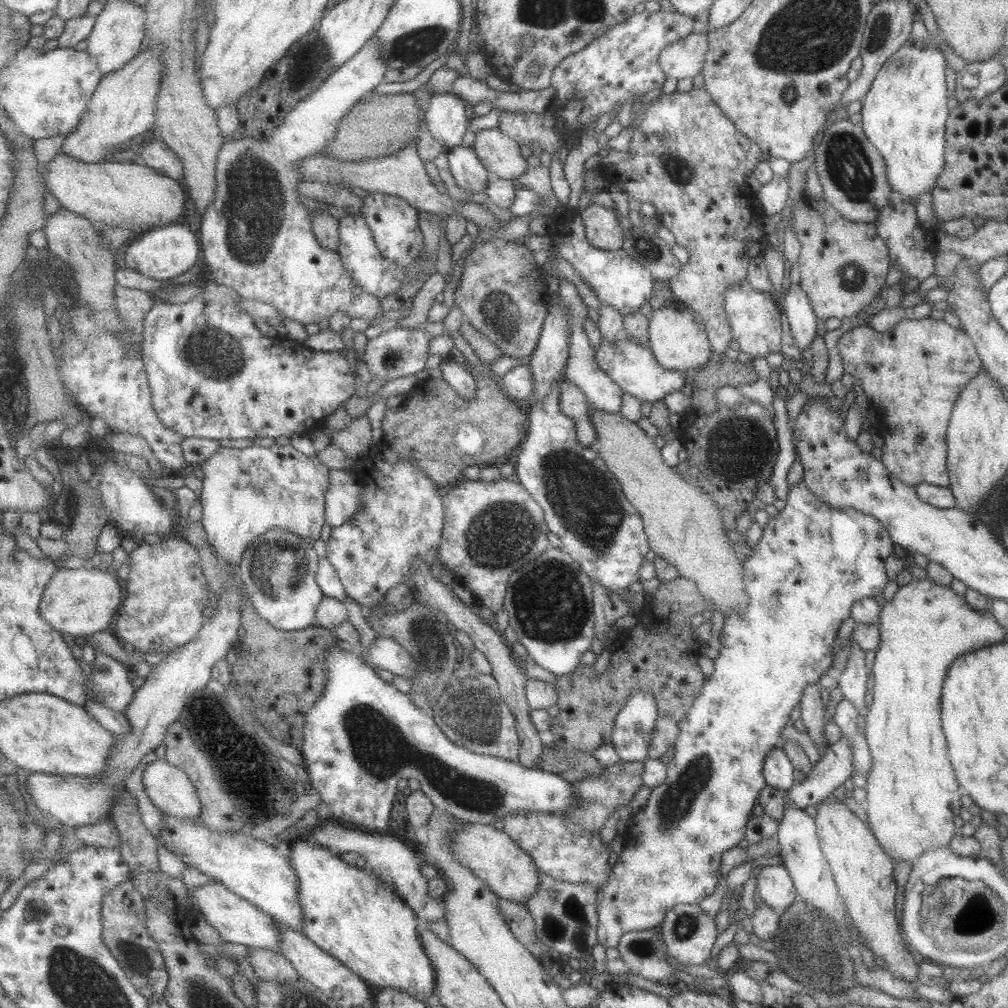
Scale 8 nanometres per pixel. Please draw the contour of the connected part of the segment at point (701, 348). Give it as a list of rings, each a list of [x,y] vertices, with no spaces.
[[[674,300],[670,306],[654,310],[649,320],[650,348],[654,358],[669,371],[686,371],[702,364],[711,364],[710,346],[704,320],[698,312],[686,307],[682,301]]]

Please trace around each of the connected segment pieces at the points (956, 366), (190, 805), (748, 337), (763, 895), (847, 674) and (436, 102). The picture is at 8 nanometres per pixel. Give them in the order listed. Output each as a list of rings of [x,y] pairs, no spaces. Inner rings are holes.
[[[905,319],[884,333],[876,331],[870,325],[854,327],[842,335],[836,346],[845,372],[860,381],[870,407],[880,414],[880,426],[873,429],[873,432],[885,440],[881,462],[888,468],[888,472],[908,486],[914,487],[920,483],[950,486],[950,477],[946,470],[947,428],[958,395],[983,367],[970,336],[962,328],[951,326],[944,319]]]
[[[158,758],[146,766],[143,780],[149,797],[162,812],[182,820],[203,820],[202,798],[186,769]]]
[[[742,279],[738,285],[728,287],[724,297],[724,311],[728,318],[733,340],[738,342],[740,350],[750,358],[748,368],[756,370],[759,379],[770,381],[771,372],[776,370],[769,366],[765,356],[770,352],[780,352],[782,338],[782,308],[770,293],[763,293],[747,281]]]
[[[784,864],[767,865],[757,881],[758,900],[774,908],[788,908],[798,900],[794,881]]]
[[[851,642],[852,651],[846,669],[836,677],[838,688],[845,700],[848,700],[858,713],[866,719],[868,707],[865,705],[867,694],[867,668],[865,651],[858,647],[858,642]]]
[[[452,92],[436,94],[432,99],[427,120],[432,134],[444,149],[450,150],[464,144],[472,119],[469,103]]]

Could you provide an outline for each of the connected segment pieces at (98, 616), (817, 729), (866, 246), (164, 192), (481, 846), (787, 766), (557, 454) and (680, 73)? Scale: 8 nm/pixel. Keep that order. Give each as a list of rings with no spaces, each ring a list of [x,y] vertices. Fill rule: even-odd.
[[[90,568],[58,570],[46,589],[41,613],[60,632],[76,637],[80,642],[89,639],[98,632],[108,630],[125,603],[124,586],[114,571]]]
[[[810,684],[802,696],[800,704],[800,717],[806,726],[807,734],[815,744],[824,742],[825,738],[825,705],[821,698],[819,684]]]
[[[823,198],[820,204],[812,199],[812,202],[801,200],[792,213],[791,227],[801,245],[799,268],[801,274],[801,286],[811,300],[816,317],[823,324],[829,318],[844,320],[852,316],[858,316],[860,312],[884,291],[884,282],[890,272],[889,249],[884,240],[879,236],[875,223],[856,223],[842,217]]]
[[[60,151],[48,166],[48,189],[64,208],[86,216],[93,223],[104,222],[112,228],[126,222],[148,229],[154,224],[174,224],[184,218],[188,202],[188,192],[184,190],[184,186],[178,180],[163,176],[144,163],[122,163],[114,160],[90,163],[76,160],[74,156]]]
[[[466,823],[452,838],[452,851],[462,863],[504,898],[528,902],[540,890],[540,869],[534,857],[510,833],[494,825]]]
[[[780,745],[768,751],[763,766],[763,775],[767,785],[788,792],[796,784],[794,769],[792,761]]]
[[[568,368],[562,380],[546,400],[540,400],[531,408],[530,434],[515,456],[515,477],[532,493],[532,496],[545,508],[552,534],[561,537],[562,547],[583,566],[586,572],[600,582],[604,588],[619,594],[623,599],[628,594],[630,584],[638,582],[638,570],[650,552],[648,539],[644,534],[644,518],[637,507],[625,495],[621,483],[613,471],[601,460],[596,447],[582,444],[579,438],[579,425],[575,418],[568,416],[562,408],[563,390],[561,383],[568,380]]]
[[[706,32],[690,33],[686,38],[670,43],[660,51],[658,62],[667,78],[679,81],[703,72],[709,47],[707,35]]]

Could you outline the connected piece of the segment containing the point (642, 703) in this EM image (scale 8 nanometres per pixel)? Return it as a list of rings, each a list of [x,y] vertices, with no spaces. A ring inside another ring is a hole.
[[[637,690],[621,709],[613,728],[612,743],[624,762],[645,761],[659,713],[652,692]]]

